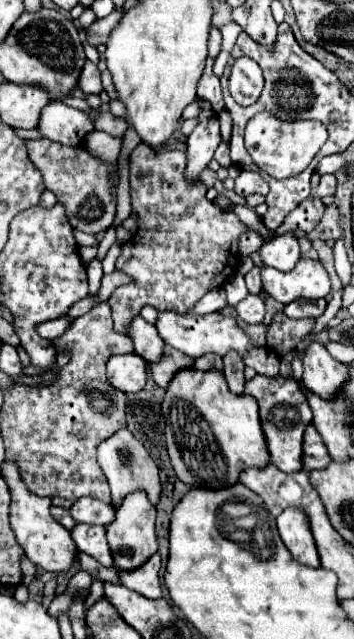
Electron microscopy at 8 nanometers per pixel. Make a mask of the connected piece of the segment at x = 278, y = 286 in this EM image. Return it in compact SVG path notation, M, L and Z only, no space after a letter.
M299 259L297 267L289 273L273 271L271 267L263 267L261 273L263 289L281 305L289 305L297 299L325 299L331 289L323 263L313 259Z

